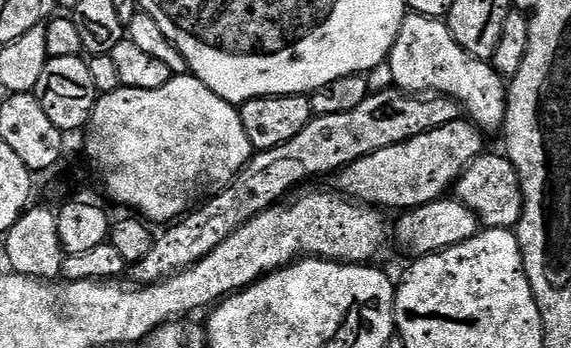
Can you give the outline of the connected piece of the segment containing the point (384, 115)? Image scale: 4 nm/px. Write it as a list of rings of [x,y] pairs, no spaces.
[[[397,87],[371,93],[364,103],[360,103],[360,107],[344,111],[344,115],[311,116],[308,127],[304,127],[296,139],[288,139],[288,143],[280,143],[280,147],[255,152],[222,192],[203,200],[181,219],[163,228],[166,230],[155,236],[152,251],[129,266],[128,277],[134,280],[131,282],[135,286],[141,287],[183,273],[188,267],[200,263],[200,259],[212,255],[212,251],[216,251],[228,235],[244,227],[244,223],[279,204],[289,189],[297,190],[302,187],[297,185],[313,177],[322,177],[325,173],[337,174],[338,170],[351,165],[356,159],[372,155],[372,151],[404,143],[436,127],[461,121],[463,117],[462,103],[456,99],[441,95],[407,95]]]

